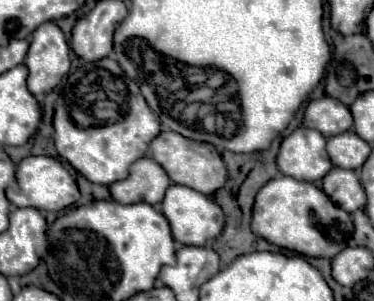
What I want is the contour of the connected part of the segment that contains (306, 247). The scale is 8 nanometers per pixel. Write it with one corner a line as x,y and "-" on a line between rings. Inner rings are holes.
293,177
271,179
255,197
251,231
269,243
291,249
305,257
335,257
353,237
353,221
347,211
331,203
313,183

